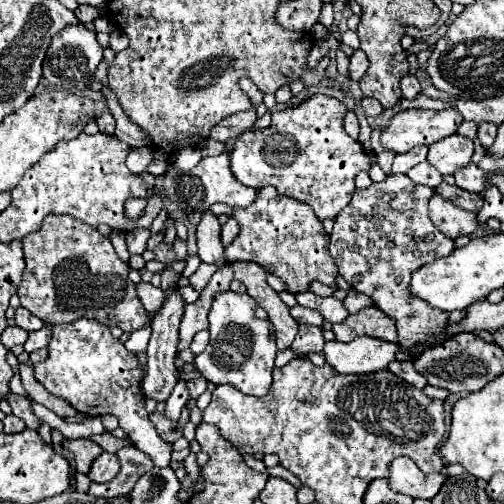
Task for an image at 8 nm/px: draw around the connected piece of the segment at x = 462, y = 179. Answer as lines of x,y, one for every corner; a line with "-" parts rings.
472,163
468,165
468,169
460,169
460,173
454,173
454,179
460,189
466,189
470,193
480,193
488,187
488,183
484,181
484,175
486,173

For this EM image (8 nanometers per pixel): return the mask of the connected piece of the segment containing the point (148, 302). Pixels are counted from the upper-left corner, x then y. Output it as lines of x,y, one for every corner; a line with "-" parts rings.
138,283
138,285
136,285
136,291
138,291
138,297
142,299
144,309
146,309
150,315
160,309
160,303
164,301
164,291
162,291
162,289
156,289
156,287
150,285
150,283

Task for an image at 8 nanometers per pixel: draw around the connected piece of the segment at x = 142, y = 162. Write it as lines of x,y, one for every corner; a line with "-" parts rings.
140,147
140,149
130,149
128,157
126,157
126,165
134,171
134,173
144,173
146,167
152,163
152,149
148,147

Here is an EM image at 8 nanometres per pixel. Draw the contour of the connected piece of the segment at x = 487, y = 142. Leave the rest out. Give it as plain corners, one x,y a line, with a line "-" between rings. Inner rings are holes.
482,123
478,125
478,139
484,149
490,149
496,139
496,125
494,123

